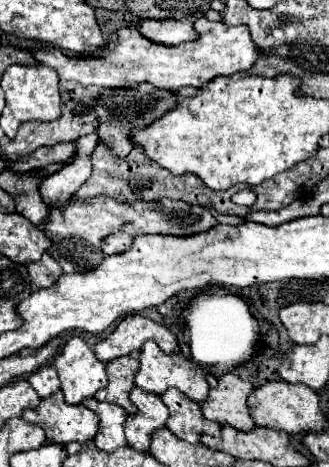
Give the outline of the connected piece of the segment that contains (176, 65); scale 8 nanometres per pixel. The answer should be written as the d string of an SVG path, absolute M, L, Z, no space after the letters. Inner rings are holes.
M198 17L196 31L200 33L200 37L196 41L180 43L180 45L156 45L154 41L148 41L144 35L140 35L136 27L124 27L117 32L118 42L112 51L112 61L104 61L104 57L68 57L58 49L36 49L34 55L42 65L48 65L58 73L60 91L74 91L74 87L78 87L78 85L84 85L84 87L90 87L90 85L96 85L96 87L136 87L142 81L148 81L154 87L164 87L164 89L172 89L172 91L178 91L178 89L190 87L190 85L192 87L204 87L212 79L216 79L218 75L234 75L234 73L248 71L248 69L252 69L252 65L260 57L264 57L264 53L252 41L246 25L228 27L224 23L216 23L216 21L208 21L206 17Z

